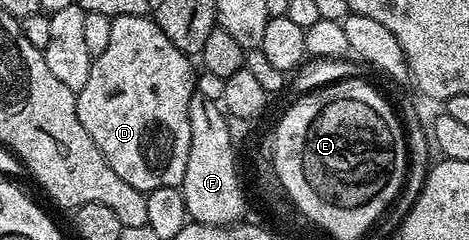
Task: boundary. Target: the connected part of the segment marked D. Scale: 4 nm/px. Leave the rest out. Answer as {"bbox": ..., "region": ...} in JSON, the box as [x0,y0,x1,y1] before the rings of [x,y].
{"bbox":[76,16,196,192],"region":[[[116,16],[110,19],[110,23],[112,24],[112,32],[109,43],[104,47],[104,52],[100,52],[100,56],[94,59],[88,81],[84,84],[84,88],[77,91],[76,94],[80,124],[84,124],[84,132],[88,132],[88,136],[92,136],[92,140],[96,140],[96,148],[100,148],[100,152],[108,160],[112,172],[116,172],[116,176],[120,176],[120,180],[124,180],[124,184],[143,192],[168,188],[169,186],[181,187],[184,172],[188,168],[188,148],[190,147],[188,104],[191,96],[196,93],[196,70],[190,67],[191,59],[188,55],[180,52],[180,48],[176,48],[176,44],[172,44],[172,40],[168,40],[168,36],[164,36],[164,32],[160,32],[160,28],[154,23],[153,17]]]}

